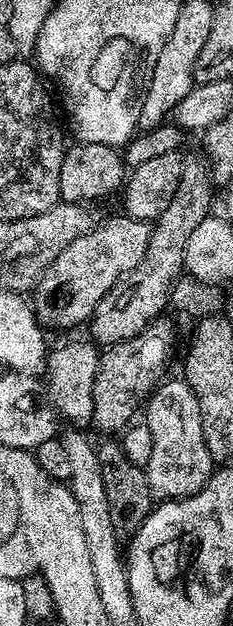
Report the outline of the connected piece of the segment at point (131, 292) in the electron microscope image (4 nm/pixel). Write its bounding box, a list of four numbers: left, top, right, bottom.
[89,156,213,346]

